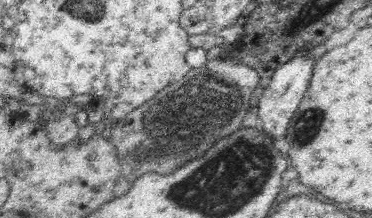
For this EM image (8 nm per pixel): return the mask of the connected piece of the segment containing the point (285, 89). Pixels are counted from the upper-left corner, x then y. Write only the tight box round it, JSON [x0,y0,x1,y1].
[258,49,314,138]

